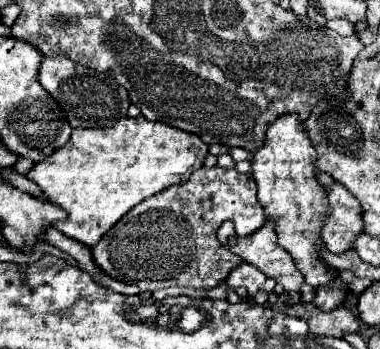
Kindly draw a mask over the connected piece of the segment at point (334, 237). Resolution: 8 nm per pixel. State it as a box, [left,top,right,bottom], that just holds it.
[322,183,364,253]

